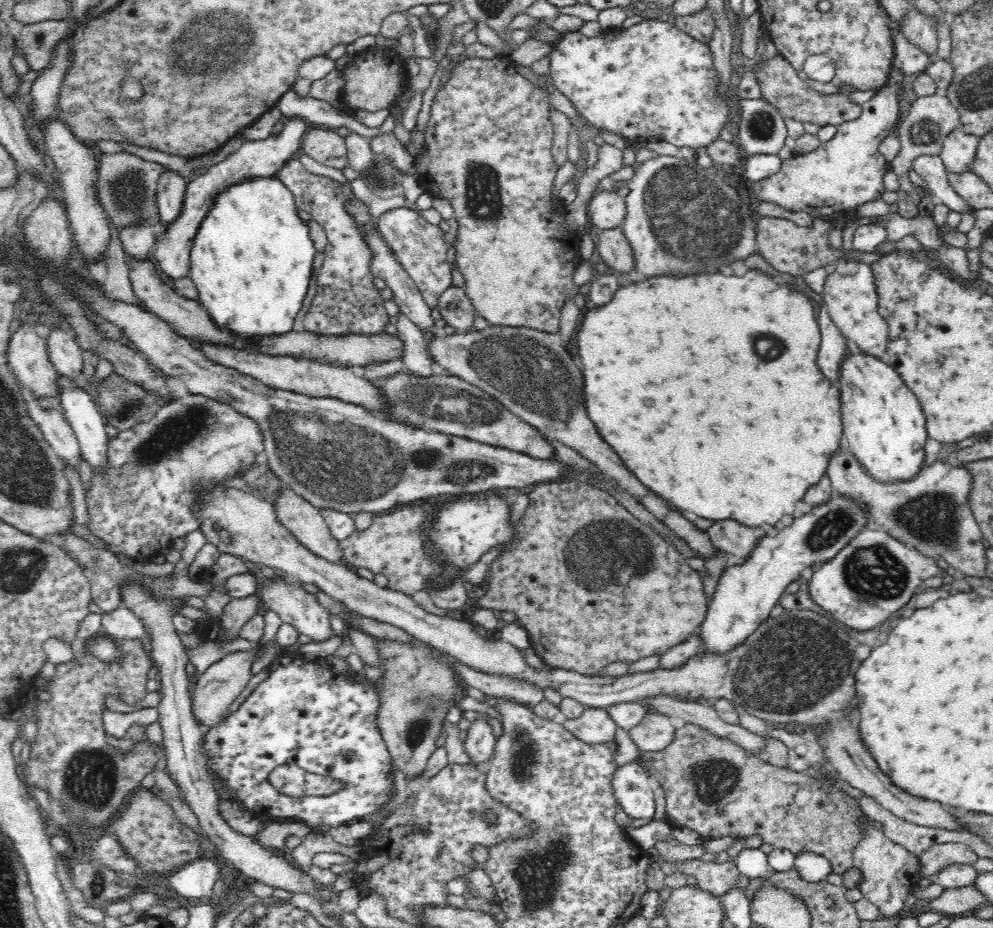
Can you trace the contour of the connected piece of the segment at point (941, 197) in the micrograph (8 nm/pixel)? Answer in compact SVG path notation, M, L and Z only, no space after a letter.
M919 156L912 161L914 171L926 182L927 187L933 192L934 204L944 205L960 214L974 215L977 211L968 204L950 185L945 164L939 156Z

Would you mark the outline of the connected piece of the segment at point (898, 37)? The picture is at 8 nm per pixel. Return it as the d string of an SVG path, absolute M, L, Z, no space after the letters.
M891 22L892 40L894 40L894 60L893 67L898 67L904 75L916 74L927 70L930 60L936 59L936 56L927 56L918 48L915 48L898 30L899 23Z

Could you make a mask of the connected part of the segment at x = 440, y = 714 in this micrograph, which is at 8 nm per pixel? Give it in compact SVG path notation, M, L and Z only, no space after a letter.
M378 639L377 649L380 651L382 659L386 659L384 676L382 676L382 680L378 680L382 692L379 694L380 708L377 712L377 728L380 729L381 737L384 739L391 759L396 763L396 767L400 767L400 771L409 777L426 770L428 759L437 749L436 740L442 732L448 704L454 698L454 694L460 692L460 686L458 686L458 680L454 678L454 672L446 664L436 662L434 658L431 658L431 650L421 641L408 645L408 643Z

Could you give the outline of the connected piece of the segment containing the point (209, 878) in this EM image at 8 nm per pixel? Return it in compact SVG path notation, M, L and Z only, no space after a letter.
M212 855L202 857L184 870L176 871L169 877L170 886L176 890L180 898L189 901L199 901L209 898L214 884L220 879L220 864Z

